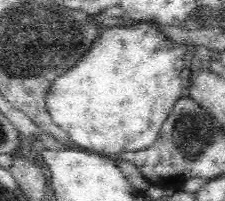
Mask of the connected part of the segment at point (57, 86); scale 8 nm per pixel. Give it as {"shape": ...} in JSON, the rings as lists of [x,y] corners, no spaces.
{"shape":[[[133,21],[129,27],[119,27],[119,28],[107,28],[102,30],[95,41],[91,43],[91,47],[81,55],[81,59],[77,59],[69,70],[63,72],[51,83],[49,86],[49,91],[45,97],[45,105],[50,118],[53,123],[60,127],[63,131],[66,131],[71,138],[71,141],[75,145],[79,145],[81,149],[85,151],[91,151],[91,153],[101,153],[101,155],[115,155],[124,153],[133,153],[134,151],[141,151],[147,149],[155,140],[159,137],[161,130],[163,129],[164,123],[167,121],[169,114],[173,111],[173,106],[178,99],[181,99],[181,92],[186,90],[186,82],[181,80],[181,71],[185,68],[185,56],[191,48],[185,44],[177,44],[172,39],[166,37],[160,27],[157,24],[151,23],[149,21]]]}

